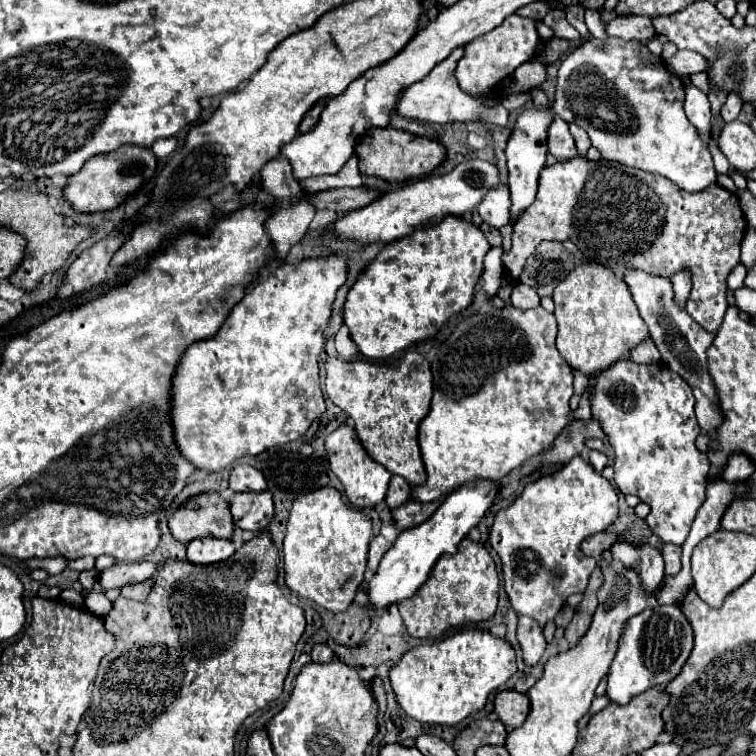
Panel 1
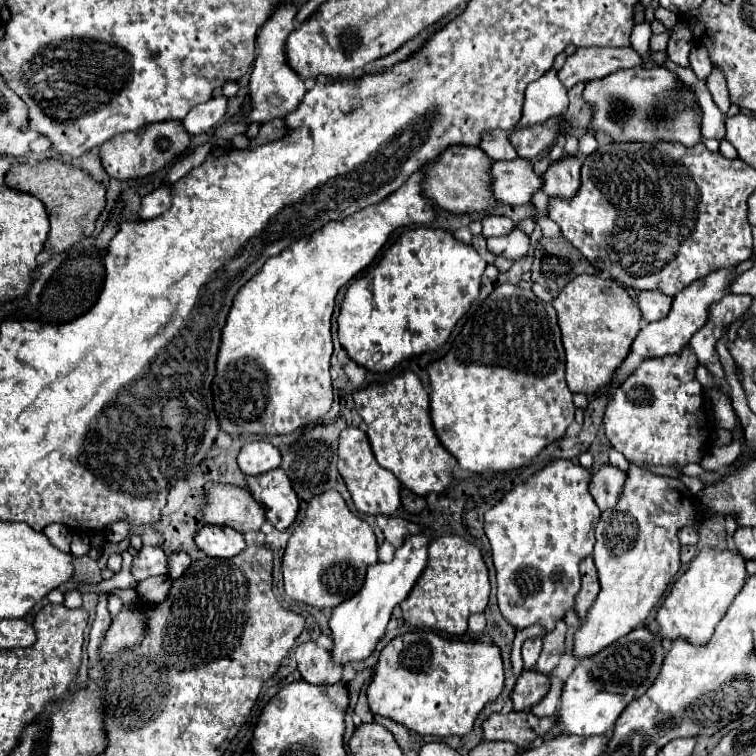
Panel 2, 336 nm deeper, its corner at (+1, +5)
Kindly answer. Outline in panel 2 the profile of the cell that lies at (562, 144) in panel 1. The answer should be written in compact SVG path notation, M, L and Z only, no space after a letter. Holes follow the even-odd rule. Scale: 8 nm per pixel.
M565 156L557 162L551 162L543 174L543 190L547 196L571 198L579 188L579 170L581 162L577 156Z

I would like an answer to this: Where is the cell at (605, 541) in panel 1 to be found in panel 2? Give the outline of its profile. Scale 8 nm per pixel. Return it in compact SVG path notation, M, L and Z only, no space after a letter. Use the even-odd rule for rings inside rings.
M607 464L607 466L601 466L601 470L593 474L589 492L591 492L593 500L597 502L599 510L605 512L605 510L615 508L617 498L623 492L623 486L625 486L625 474L619 468Z

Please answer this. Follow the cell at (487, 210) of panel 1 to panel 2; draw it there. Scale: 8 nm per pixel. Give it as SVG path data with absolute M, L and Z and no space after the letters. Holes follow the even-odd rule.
M487 214L483 218L483 236L503 236L507 234L515 224L507 216L497 216L497 214Z

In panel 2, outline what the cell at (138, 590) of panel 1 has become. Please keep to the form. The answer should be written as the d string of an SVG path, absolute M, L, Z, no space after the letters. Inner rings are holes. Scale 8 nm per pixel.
M173 552L173 554L169 554L169 572L167 572L167 576L171 580L179 578L189 564L191 564L191 558L189 558L187 552Z

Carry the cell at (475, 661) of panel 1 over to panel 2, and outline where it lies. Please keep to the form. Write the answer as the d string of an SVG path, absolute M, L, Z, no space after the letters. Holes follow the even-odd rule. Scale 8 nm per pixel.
M419 630L393 638L381 650L375 676L367 688L367 702L373 712L399 722L413 732L433 736L465 736L471 732L473 722L485 704L497 700L503 690L503 680L503 658L495 644L451 640L431 630Z

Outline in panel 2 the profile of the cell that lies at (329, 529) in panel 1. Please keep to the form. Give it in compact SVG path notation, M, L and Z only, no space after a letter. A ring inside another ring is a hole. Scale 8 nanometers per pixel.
M327 490L315 496L305 512L305 518L293 528L283 556L283 582L289 598L323 608L335 608L345 602L365 582L367 566L377 562L377 540L371 526L351 514L343 496L337 490Z

